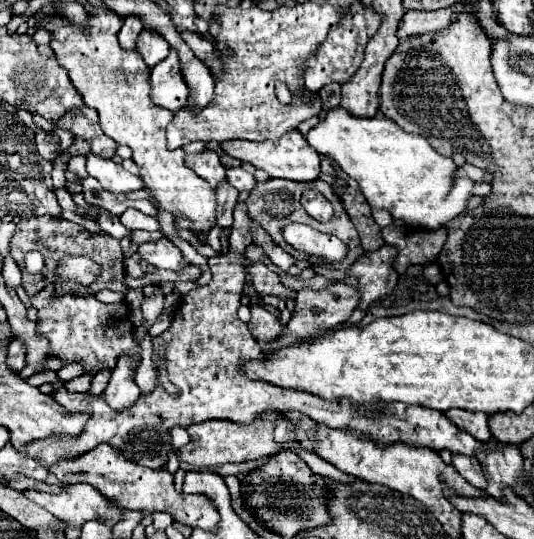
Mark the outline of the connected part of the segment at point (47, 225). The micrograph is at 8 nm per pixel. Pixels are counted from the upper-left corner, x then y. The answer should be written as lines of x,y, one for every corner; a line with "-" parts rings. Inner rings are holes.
42,215
42,217
30,217
30,219
22,219
16,225
16,233
10,241
10,255
22,263
22,259
26,257
28,251
38,251
44,257
44,269
38,275
30,275
30,279
22,279
22,285
26,289
28,295
34,295
38,291
42,291
46,285
54,283
56,287
62,287
64,291
78,291
78,293
98,293
102,289
110,289
110,291
122,291
126,293
128,287
124,285
124,255
120,249
120,241
106,235
106,233
90,233
88,229
84,229
82,225
76,225
72,221
64,221
58,217
50,217
50,215
-
66,255
84,255
88,259
92,259
94,263
100,265
100,275
96,277
96,281
88,287
80,287
76,283
60,283
56,281
56,267
60,263
62,257

